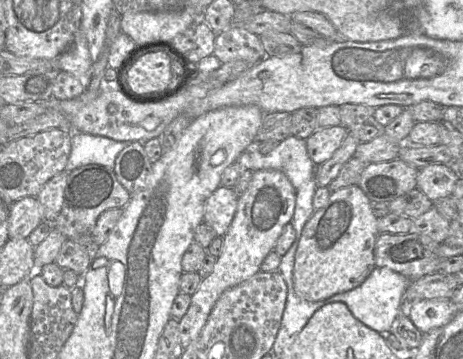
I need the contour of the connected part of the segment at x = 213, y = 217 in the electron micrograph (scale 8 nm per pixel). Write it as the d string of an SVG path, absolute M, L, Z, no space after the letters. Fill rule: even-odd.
M218 187L204 202L204 223L211 226L218 237L227 232L237 209L239 194L231 187Z

